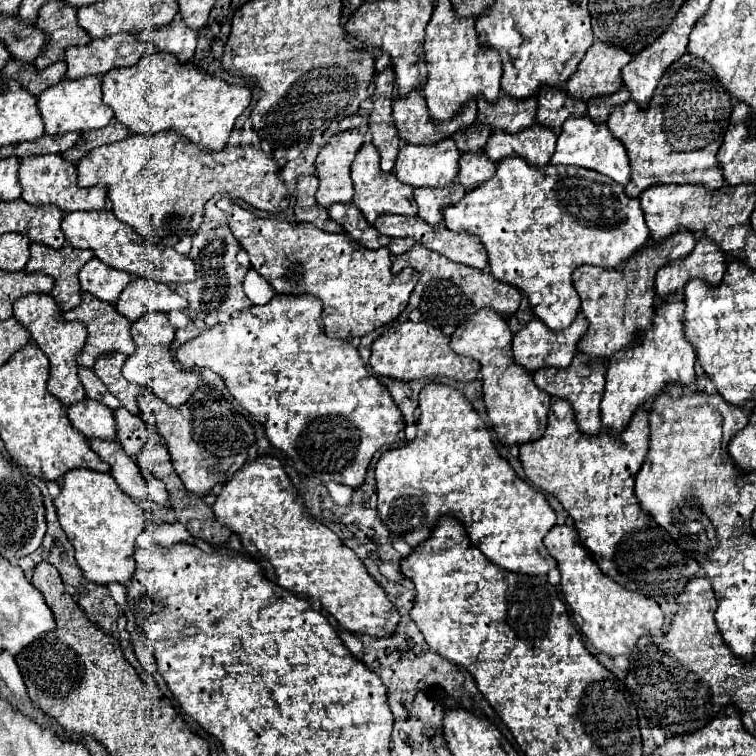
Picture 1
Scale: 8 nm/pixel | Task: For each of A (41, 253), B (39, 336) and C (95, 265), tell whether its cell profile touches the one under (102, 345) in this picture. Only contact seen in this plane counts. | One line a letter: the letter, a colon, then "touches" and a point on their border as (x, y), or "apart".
A: touches (76, 306)
B: touches (86, 336)
C: touches (98, 298)

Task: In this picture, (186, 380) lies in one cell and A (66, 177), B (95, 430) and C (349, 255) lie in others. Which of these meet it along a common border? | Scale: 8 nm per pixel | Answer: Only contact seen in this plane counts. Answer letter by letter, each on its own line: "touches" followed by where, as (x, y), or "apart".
A: apart
B: apart
C: apart

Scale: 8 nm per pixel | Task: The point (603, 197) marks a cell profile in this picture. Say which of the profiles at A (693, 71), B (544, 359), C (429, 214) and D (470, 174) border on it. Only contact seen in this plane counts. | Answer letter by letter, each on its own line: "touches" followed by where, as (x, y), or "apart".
A: touches (628, 194)
B: touches (556, 331)
C: touches (452, 205)
D: touches (485, 181)

